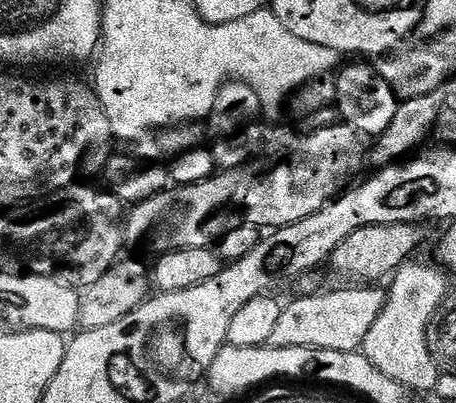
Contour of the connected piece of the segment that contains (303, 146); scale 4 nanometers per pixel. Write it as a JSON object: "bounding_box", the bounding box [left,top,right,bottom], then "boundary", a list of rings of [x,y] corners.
{"bounding_box":[123,122,367,254],"boundary":[[[344,122],[336,123],[315,129],[310,136],[293,136],[274,152],[266,156],[258,155],[241,168],[230,168],[198,184],[174,187],[132,205],[123,220],[124,243],[134,244],[137,248],[154,248],[157,254],[180,248],[208,248],[216,245],[232,228],[244,223],[262,230],[272,230],[315,214],[354,179],[352,176],[367,160],[367,148],[361,145],[362,137],[357,129],[350,128]]]}

